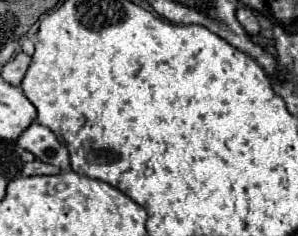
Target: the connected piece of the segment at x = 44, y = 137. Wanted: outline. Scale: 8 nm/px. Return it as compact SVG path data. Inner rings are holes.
M33 121L29 125L29 129L17 139L17 145L31 151L43 163L57 165L61 171L69 169L69 151L67 151L67 147L55 137L55 133L49 127L39 125L37 121Z

